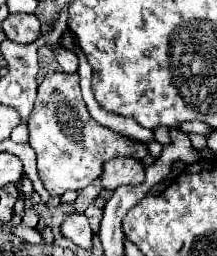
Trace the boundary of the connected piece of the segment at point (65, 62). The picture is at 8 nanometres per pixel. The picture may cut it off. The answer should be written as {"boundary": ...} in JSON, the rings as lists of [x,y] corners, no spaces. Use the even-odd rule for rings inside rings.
{"boundary":[[[55,46],[55,60],[63,68],[63,72],[77,72],[77,68],[79,68],[77,54],[67,50],[67,48],[63,48],[63,46]]]}

